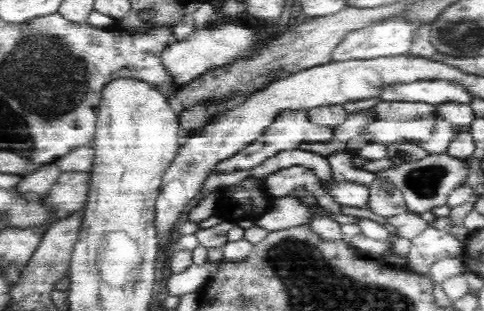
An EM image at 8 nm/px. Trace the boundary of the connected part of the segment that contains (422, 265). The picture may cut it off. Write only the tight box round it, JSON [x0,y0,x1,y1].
[407,224,464,275]

